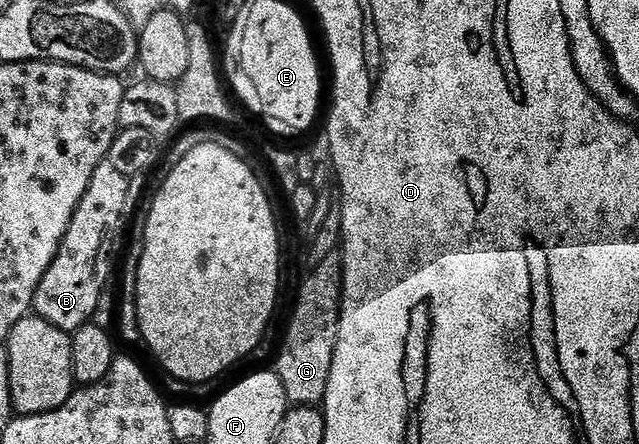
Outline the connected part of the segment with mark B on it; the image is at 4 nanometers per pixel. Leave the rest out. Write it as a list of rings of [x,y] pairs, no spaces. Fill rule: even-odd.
[[[110,160],[102,162],[93,172],[93,180],[89,180],[89,188],[81,204],[77,204],[77,212],[65,232],[53,264],[49,264],[49,272],[45,272],[41,284],[35,289],[33,310],[38,317],[68,332],[77,331],[94,319],[91,317],[99,310],[99,301],[111,278],[115,253],[123,238],[123,217],[131,202],[131,186],[132,179],[121,176]]]

